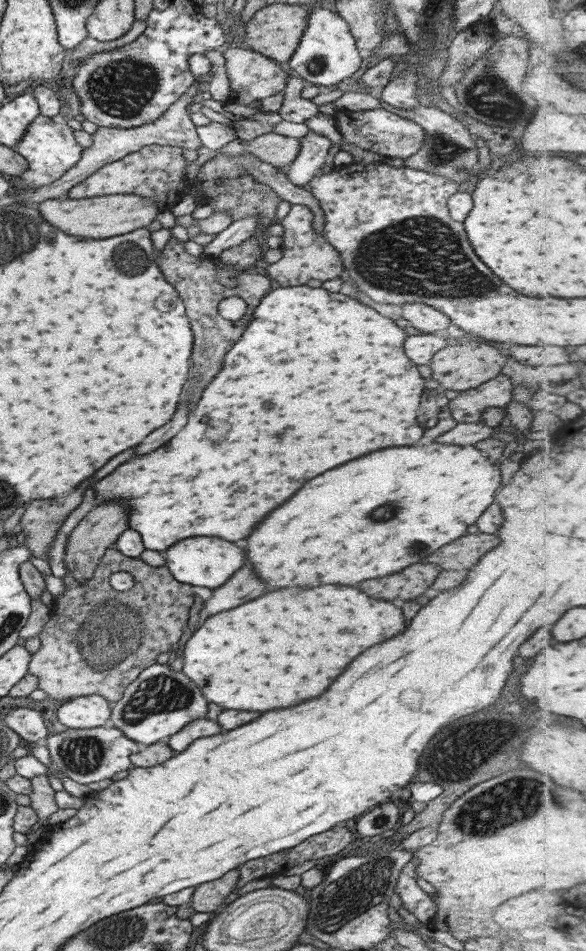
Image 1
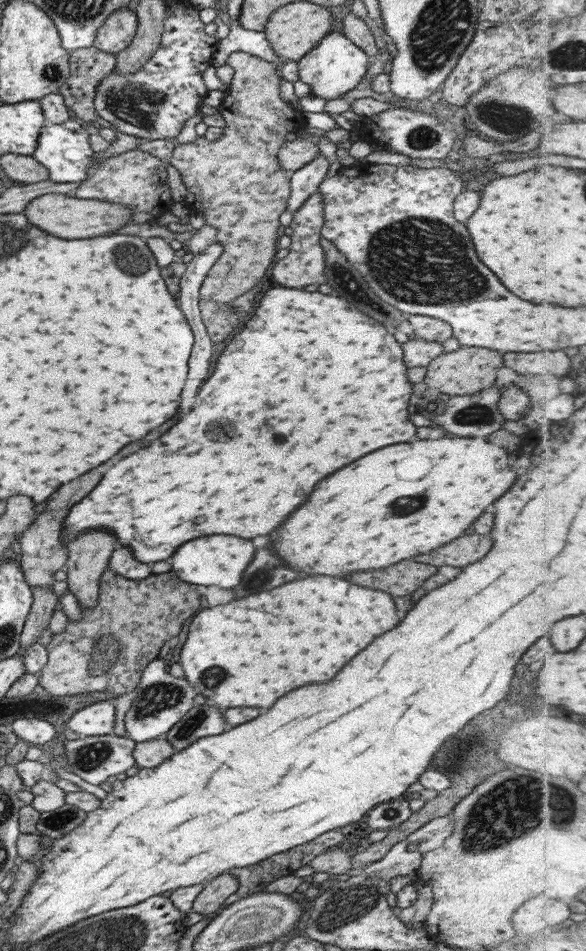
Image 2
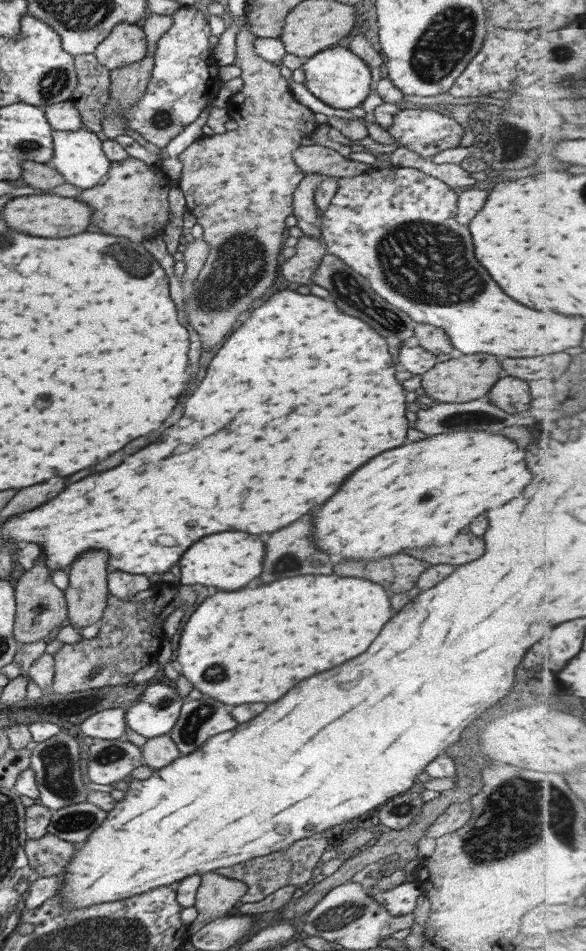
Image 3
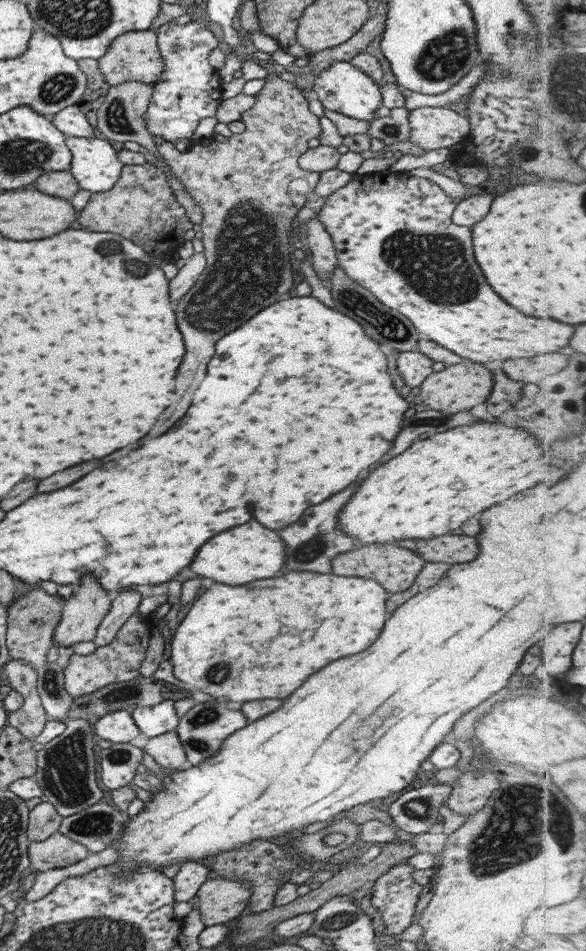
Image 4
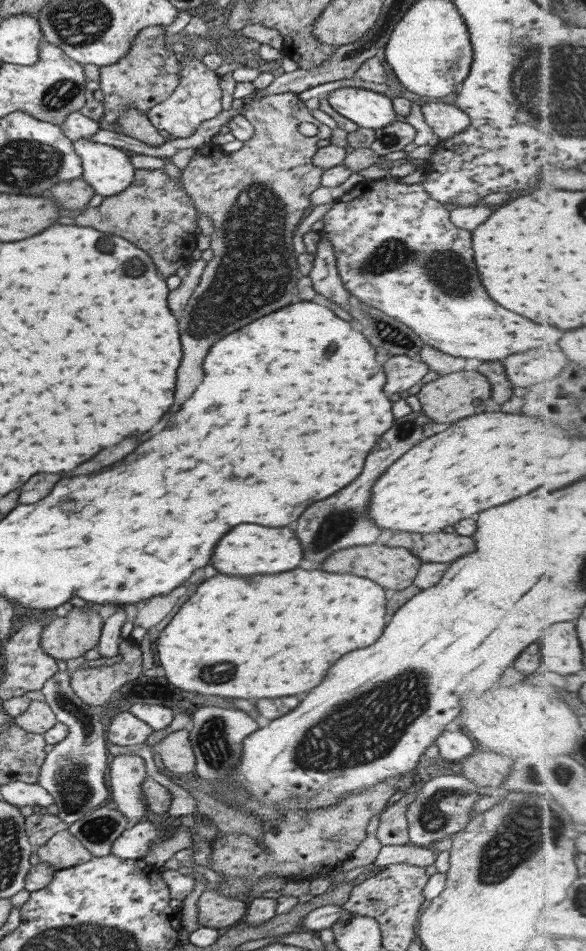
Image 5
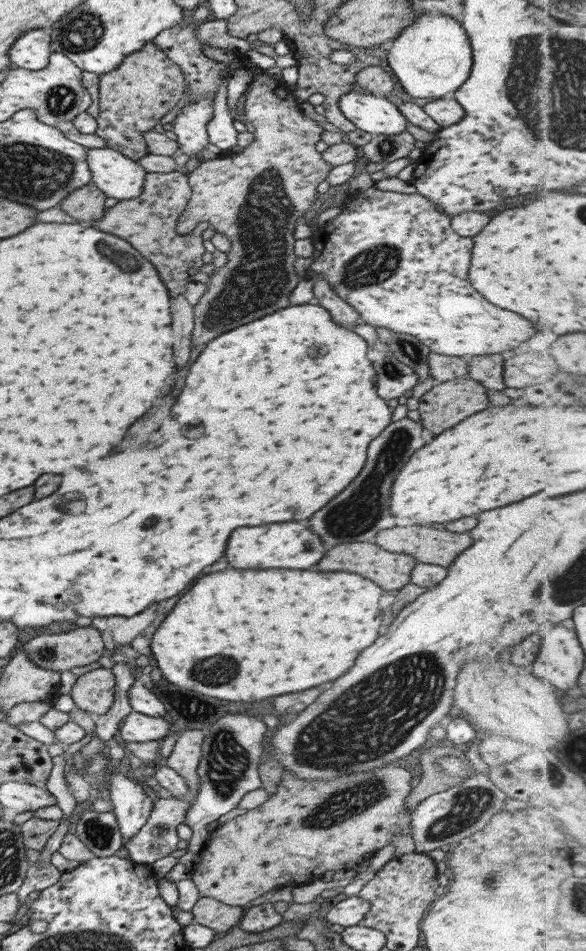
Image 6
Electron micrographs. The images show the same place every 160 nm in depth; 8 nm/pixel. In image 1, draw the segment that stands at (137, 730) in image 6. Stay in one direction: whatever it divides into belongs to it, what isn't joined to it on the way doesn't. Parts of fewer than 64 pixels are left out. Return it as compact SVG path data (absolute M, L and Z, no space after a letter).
M85 695L69 699L57 708L56 720L72 729L98 727L110 719L111 704L101 695Z

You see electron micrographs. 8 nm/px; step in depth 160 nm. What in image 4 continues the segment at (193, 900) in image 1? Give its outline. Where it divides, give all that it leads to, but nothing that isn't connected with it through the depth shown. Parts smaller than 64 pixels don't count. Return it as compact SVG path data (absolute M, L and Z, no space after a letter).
M210 875L196 892L200 921L209 927L242 915L250 894L240 882Z

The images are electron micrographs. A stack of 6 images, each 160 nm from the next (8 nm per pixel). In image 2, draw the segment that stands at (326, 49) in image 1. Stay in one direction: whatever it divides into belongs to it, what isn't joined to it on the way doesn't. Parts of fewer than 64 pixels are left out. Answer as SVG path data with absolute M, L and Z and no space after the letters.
M327 31L317 44L309 49L298 61L298 79L307 84L311 94L331 100L341 96L357 87L361 77L365 74L369 63L369 57L356 44L353 44L344 34Z

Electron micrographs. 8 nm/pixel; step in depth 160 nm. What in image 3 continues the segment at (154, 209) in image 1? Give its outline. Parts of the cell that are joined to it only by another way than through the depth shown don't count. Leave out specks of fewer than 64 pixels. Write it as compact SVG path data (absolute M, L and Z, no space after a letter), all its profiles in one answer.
M53 194L23 195L9 199L3 208L3 220L9 228L31 234L31 236L71 236L85 232L89 226L92 208L79 197L63 197Z

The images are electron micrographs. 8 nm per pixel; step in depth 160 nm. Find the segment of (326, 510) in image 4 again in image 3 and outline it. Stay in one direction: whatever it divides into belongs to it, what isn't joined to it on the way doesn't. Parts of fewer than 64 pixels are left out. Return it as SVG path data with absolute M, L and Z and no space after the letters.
M293 522L273 534L267 536L265 540L265 556L263 556L263 566L261 566L261 574L259 580L261 584L279 580L279 578L289 578L289 576L297 576L299 572L309 572L309 574L331 574L331 564L329 564L329 556L325 556L323 552L315 550L311 546L311 538L309 538L311 526L309 522Z

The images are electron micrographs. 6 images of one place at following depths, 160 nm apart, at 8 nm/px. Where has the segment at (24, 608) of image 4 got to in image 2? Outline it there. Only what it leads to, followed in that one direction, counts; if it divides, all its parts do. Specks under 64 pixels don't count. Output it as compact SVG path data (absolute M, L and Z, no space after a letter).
M117 452L115 456L111 456L107 462L99 464L97 468L93 468L89 474L83 474L67 484L63 484L61 488L57 488L45 502L45 510L41 514L37 514L36 517L29 523L26 529L22 530L20 537L18 538L20 546L20 567L23 573L25 582L28 584L30 590L33 587L47 587L53 591L51 586L54 580L51 578L52 574L61 568L68 560L68 554L65 554L65 548L60 540L60 530L62 529L63 520L69 512L69 508L73 504L77 504L77 500L81 500L95 484L97 480L105 474L105 468L109 468L109 464L115 464L117 460L121 458L121 454Z

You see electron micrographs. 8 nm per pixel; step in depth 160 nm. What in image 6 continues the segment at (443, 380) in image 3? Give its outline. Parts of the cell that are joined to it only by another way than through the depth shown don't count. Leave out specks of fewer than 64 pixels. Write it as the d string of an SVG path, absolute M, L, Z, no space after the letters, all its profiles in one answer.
M451 379L444 383L435 383L430 390L427 390L420 398L418 398L418 407L421 419L421 426L426 428L433 436L438 435L443 430L455 426L457 422L461 422L465 416L471 416L479 410L483 410L487 406L487 398L485 398L485 390L477 381Z

